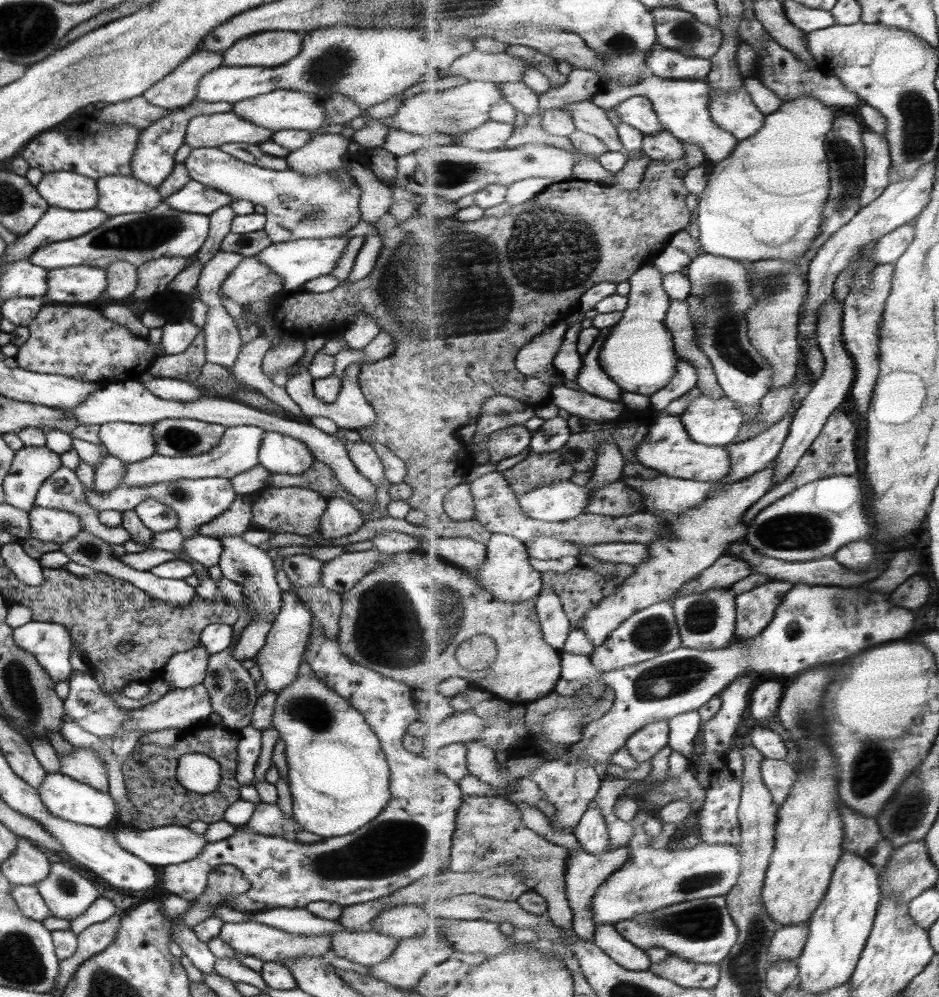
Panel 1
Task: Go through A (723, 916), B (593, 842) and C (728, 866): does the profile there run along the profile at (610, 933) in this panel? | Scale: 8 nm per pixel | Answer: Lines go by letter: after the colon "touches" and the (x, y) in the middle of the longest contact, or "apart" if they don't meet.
A: touches (628, 939)
B: apart
C: touches (606, 923)

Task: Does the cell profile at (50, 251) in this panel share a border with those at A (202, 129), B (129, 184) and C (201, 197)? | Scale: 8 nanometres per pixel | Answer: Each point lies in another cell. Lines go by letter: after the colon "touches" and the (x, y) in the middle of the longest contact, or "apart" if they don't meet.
A: apart
B: touches (136, 211)
C: touches (182, 211)

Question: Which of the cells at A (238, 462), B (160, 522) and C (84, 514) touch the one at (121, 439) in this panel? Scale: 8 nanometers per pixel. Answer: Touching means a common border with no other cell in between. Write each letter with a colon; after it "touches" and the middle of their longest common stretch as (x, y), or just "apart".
A: touches (139, 459)
B: apart
C: apart

